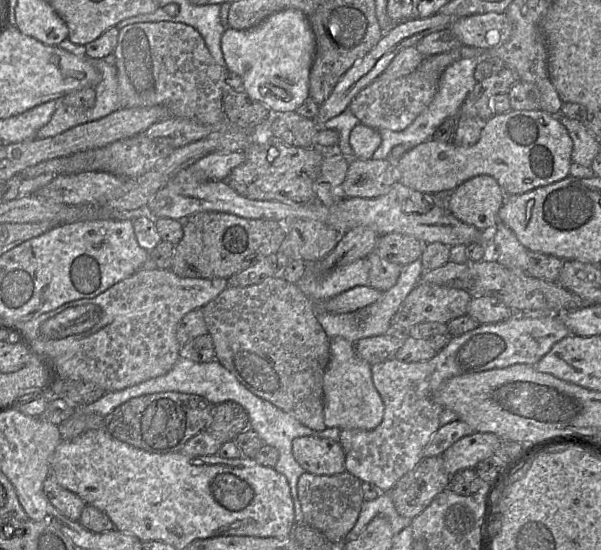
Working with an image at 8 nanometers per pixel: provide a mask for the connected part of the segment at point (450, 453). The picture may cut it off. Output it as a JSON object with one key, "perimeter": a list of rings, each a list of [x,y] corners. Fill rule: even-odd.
{"perimeter":[[[474,432],[464,436],[441,455],[444,467],[451,476],[458,471],[475,468],[479,462],[494,454],[501,441],[493,433]]]}

